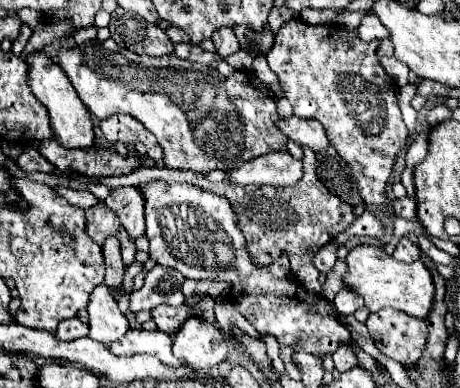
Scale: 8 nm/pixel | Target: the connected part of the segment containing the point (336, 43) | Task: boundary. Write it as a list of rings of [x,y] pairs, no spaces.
[[[291,19],[291,21],[287,21],[287,23],[281,27],[281,31],[275,35],[275,43],[273,43],[271,51],[267,53],[267,63],[269,63],[271,71],[277,75],[279,83],[281,83],[281,87],[283,87],[285,97],[287,97],[289,103],[293,105],[293,115],[297,115],[297,117],[301,117],[301,119],[317,119],[317,121],[321,121],[321,125],[323,125],[325,131],[327,131],[327,137],[329,137],[331,145],[337,149],[337,153],[343,157],[343,161],[351,167],[351,173],[353,173],[353,177],[355,177],[355,181],[357,181],[357,185],[359,185],[359,193],[361,193],[363,201],[365,201],[365,203],[373,203],[373,205],[387,203],[387,205],[393,207],[393,213],[395,213],[395,215],[399,215],[399,217],[403,217],[403,219],[417,221],[417,213],[415,213],[415,203],[413,203],[413,199],[405,197],[405,199],[393,199],[393,201],[389,201],[389,199],[385,197],[385,185],[387,185],[387,181],[389,181],[389,177],[391,177],[391,173],[393,173],[395,157],[397,157],[397,153],[403,149],[403,145],[407,143],[407,133],[409,133],[409,131],[407,131],[407,127],[405,127],[405,123],[403,123],[403,119],[401,119],[401,109],[399,109],[399,103],[397,103],[397,87],[395,87],[393,79],[381,69],[381,63],[379,63],[379,57],[377,57],[375,51],[377,51],[377,41],[361,41],[357,29],[349,31],[349,29],[343,29],[343,27],[335,25],[335,23],[331,23],[331,25],[309,25],[309,23],[301,21],[301,19]]]

